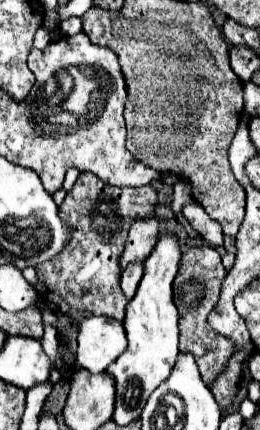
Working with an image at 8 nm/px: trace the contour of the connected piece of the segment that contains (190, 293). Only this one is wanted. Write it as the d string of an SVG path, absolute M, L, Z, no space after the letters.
M199 246L199 248L189 248L183 252L181 262L179 262L179 272L173 282L173 302L179 310L179 338L181 338L181 352L189 352L195 356L195 362L199 366L201 378L211 388L213 380L223 372L227 366L235 344L233 340L227 340L225 336L219 336L207 322L207 314L215 308L221 292L221 282L225 278L225 270L221 264L221 256L215 248L211 246Z

